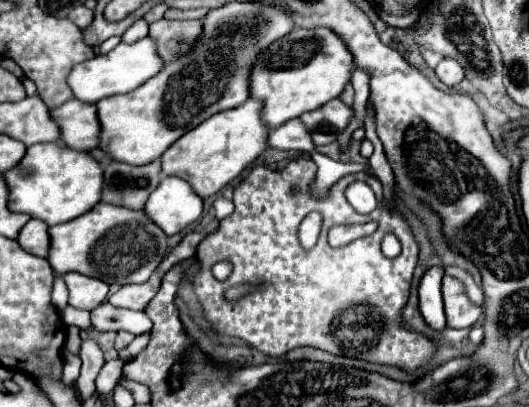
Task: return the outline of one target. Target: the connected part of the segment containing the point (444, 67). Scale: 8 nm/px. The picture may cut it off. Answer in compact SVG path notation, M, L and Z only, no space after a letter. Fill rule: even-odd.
M444 57L438 65L436 65L436 75L438 75L438 79L444 83L444 85L448 85L448 87L454 87L454 85L458 85L462 79L464 79L464 69L462 69L462 65L458 63L458 61L454 61L452 57Z

